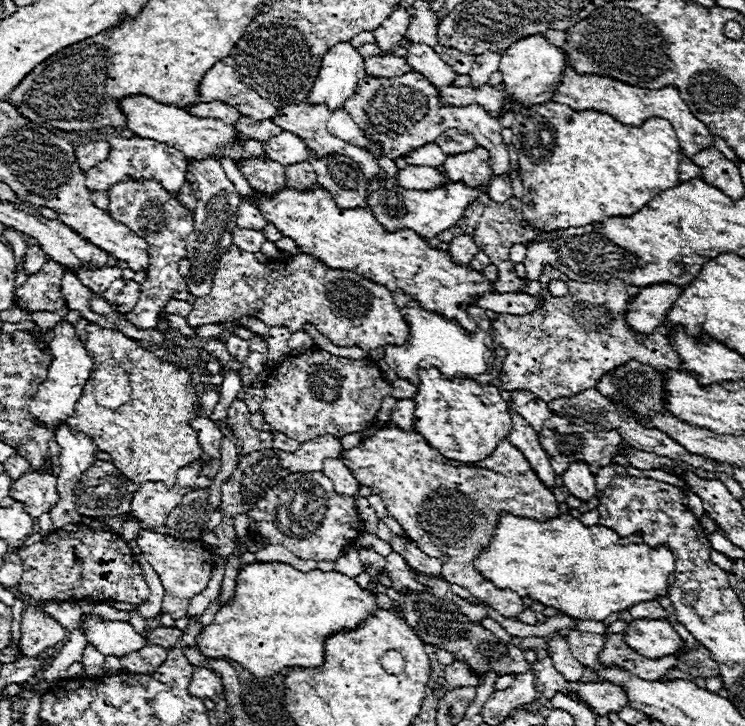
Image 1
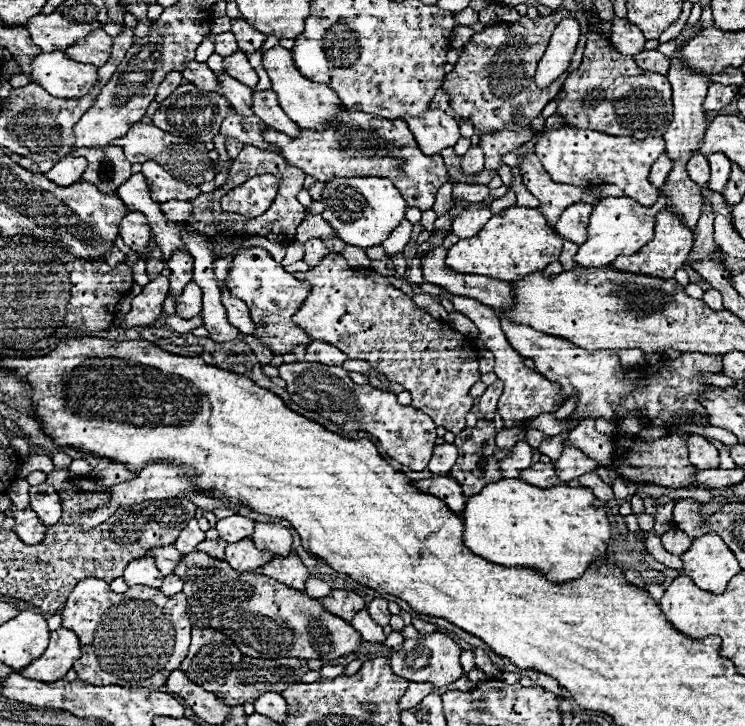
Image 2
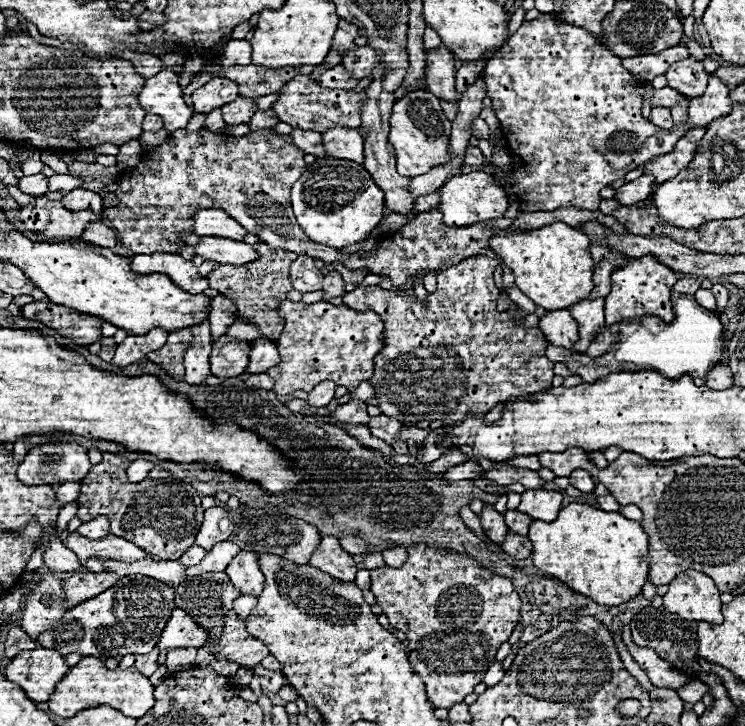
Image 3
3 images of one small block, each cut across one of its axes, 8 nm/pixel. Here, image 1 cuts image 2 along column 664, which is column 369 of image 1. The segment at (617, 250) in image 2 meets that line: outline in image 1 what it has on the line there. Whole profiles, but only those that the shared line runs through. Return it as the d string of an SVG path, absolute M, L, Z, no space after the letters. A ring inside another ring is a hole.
M448 182L448 184L436 186L432 190L406 190L402 186L394 186L388 192L370 194L368 196L368 206L370 206L372 214L376 216L376 220L388 232L396 232L396 230L406 230L408 228L408 230L414 230L422 238L434 238L440 232L456 226L458 220L462 218L464 210L482 192L486 192L486 186L484 188L480 188L480 186L478 188L470 188L464 182Z

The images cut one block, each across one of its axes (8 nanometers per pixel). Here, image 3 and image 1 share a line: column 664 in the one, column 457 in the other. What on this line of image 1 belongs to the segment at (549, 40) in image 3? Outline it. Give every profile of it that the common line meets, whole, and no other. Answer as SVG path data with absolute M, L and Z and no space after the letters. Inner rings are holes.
M446 130L436 138L436 144L444 150L444 154L462 154L474 150L478 144L474 138L464 138L466 132L462 130Z

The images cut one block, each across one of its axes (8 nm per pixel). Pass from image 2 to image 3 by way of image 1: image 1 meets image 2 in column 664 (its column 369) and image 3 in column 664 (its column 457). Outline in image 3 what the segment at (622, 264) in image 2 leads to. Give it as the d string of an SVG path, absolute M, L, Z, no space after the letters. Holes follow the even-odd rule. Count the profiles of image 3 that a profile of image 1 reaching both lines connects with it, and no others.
M652 256L630 258L624 268L616 268L612 272L612 290L606 296L606 324L612 326L622 320L640 318L644 314L656 314L664 322L672 322L670 296L676 280L676 272Z

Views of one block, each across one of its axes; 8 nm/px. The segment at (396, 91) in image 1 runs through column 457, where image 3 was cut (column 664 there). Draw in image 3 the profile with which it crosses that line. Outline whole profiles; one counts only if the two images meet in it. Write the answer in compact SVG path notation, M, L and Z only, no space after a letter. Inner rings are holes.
M652 106L652 112L650 112L650 118L648 118L652 124L660 126L660 128L672 128L672 116L670 116L670 108L664 108L664 106Z

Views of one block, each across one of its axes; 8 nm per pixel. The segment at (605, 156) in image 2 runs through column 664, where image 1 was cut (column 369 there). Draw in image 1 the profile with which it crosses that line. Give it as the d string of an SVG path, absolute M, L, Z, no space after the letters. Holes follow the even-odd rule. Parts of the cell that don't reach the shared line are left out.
M342 108L332 112L332 118L328 120L328 130L332 130L332 134L336 134L338 138L344 138L346 142L356 142L358 146L370 148L370 142L360 134L352 116Z

